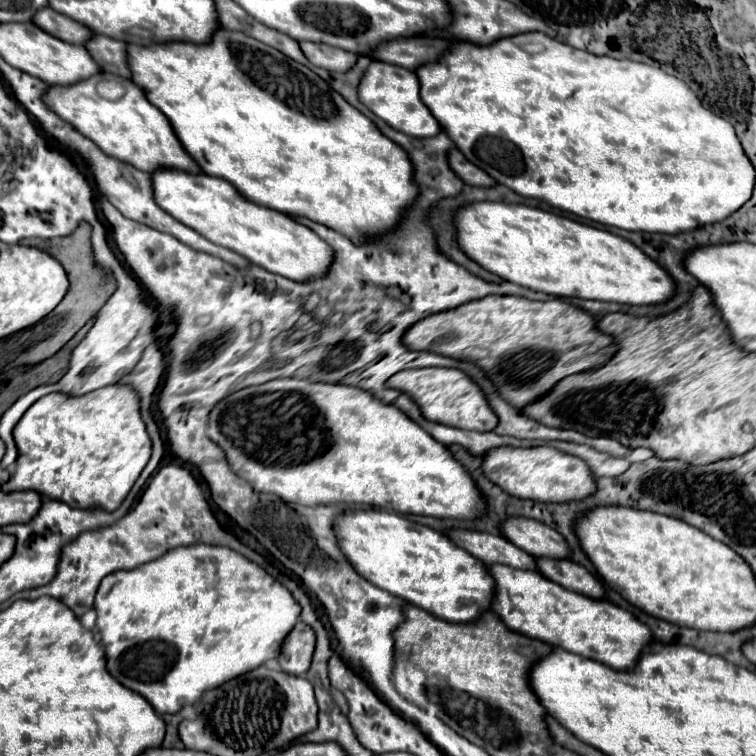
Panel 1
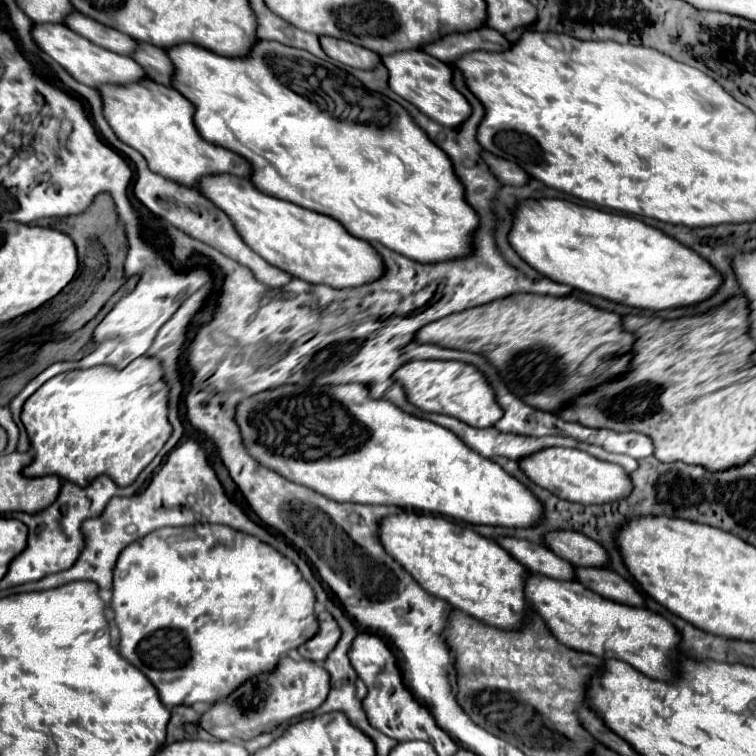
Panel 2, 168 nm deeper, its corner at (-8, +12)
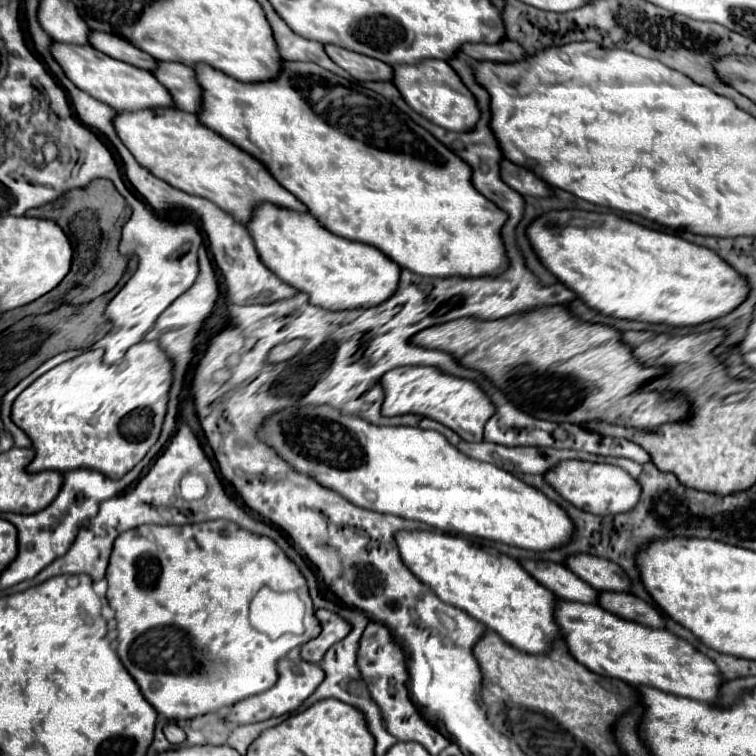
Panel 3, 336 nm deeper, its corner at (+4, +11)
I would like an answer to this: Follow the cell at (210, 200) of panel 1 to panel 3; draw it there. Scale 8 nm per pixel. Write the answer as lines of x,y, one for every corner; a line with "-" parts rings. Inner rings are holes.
262,203
246,229
254,237
258,255
266,267
300,293
310,295
310,303
326,311
368,309
370,305
384,303
398,289
402,269
392,259
384,257
372,245
330,233
310,213

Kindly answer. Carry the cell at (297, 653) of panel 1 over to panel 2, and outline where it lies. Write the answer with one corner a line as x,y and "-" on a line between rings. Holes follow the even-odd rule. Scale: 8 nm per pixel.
320,612
318,614
318,632
316,636
312,636
308,642
304,642
298,648
298,654
306,660
314,660
314,662
324,662
328,652
336,646
338,638
340,638
340,628
336,624
336,620
332,618
330,612

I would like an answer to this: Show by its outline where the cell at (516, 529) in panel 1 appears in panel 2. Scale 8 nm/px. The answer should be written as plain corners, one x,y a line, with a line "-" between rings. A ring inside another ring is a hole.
554,530
544,536
544,544
572,566
604,566
608,562
606,550
588,536
580,536
580,532

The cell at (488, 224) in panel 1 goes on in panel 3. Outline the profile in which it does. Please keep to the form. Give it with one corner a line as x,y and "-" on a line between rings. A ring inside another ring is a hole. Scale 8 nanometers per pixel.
580,209
550,211
528,227
528,239
548,271
566,283
588,307
608,317
670,327
696,327
732,313
748,297
748,279
740,277
736,269
710,249
678,235
642,227
614,213
588,213

